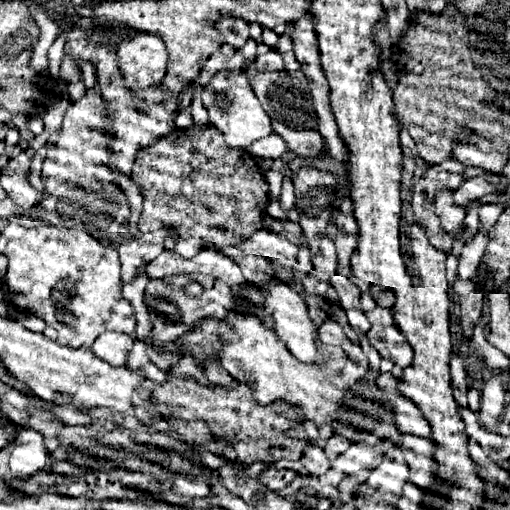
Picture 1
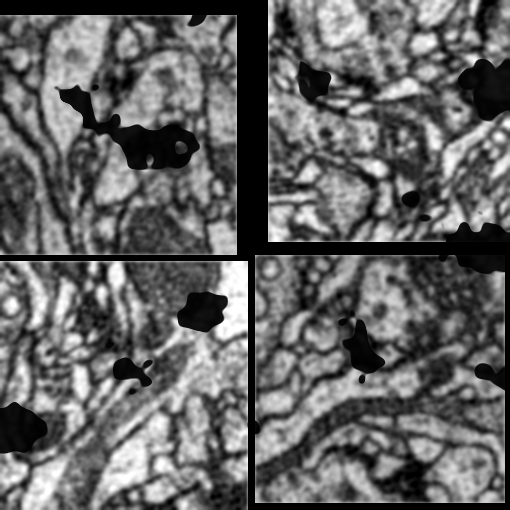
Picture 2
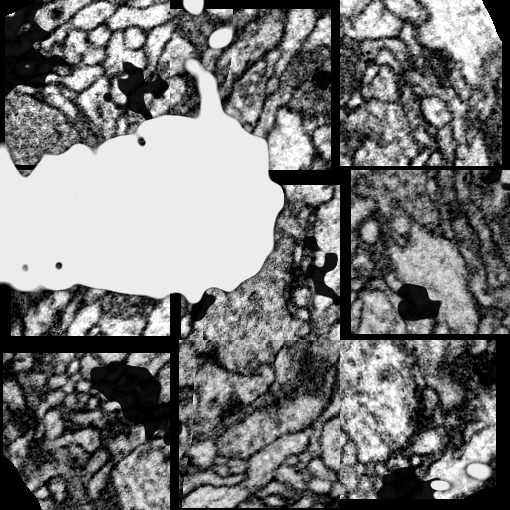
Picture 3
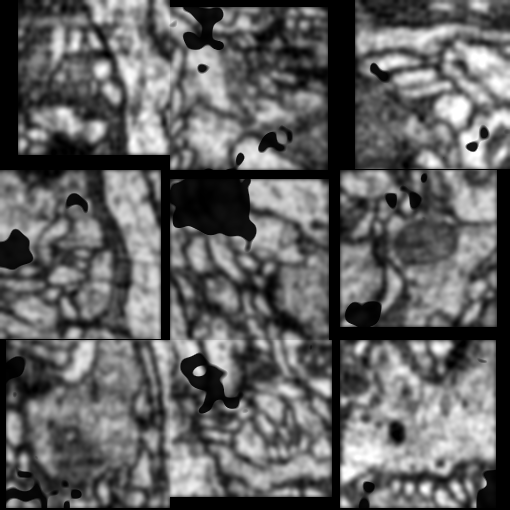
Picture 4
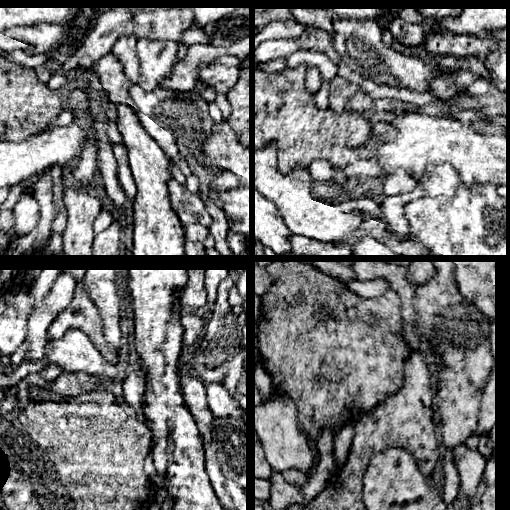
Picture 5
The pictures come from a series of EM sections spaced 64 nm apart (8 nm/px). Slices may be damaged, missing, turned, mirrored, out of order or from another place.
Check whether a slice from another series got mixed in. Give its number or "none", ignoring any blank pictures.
none

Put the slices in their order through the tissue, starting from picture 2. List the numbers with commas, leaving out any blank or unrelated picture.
2, 4, 1, 5, 3

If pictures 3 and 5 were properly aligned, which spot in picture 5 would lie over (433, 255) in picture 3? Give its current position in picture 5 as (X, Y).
(386, 142)

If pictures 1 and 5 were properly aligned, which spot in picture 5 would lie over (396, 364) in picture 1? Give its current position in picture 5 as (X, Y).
(184, 185)

